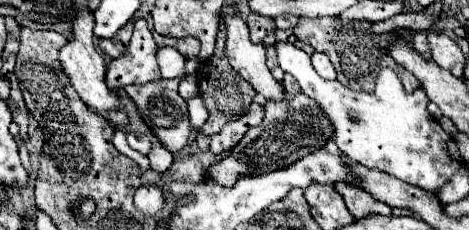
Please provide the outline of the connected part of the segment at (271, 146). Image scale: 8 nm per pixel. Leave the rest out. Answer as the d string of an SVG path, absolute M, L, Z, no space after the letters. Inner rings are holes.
M288 73L282 81L286 89L286 99L282 105L276 105L276 117L264 119L260 127L254 127L242 137L242 141L228 151L226 157L218 159L210 169L208 177L214 179L218 185L234 185L242 173L270 173L270 169L284 169L294 161L318 151L324 147L328 139L332 139L332 125L326 121L317 103L298 89L298 83ZM284 111L284 113L282 113ZM288 117L288 119L280 119ZM302 117L305 119L293 119Z

